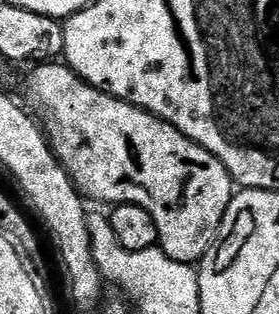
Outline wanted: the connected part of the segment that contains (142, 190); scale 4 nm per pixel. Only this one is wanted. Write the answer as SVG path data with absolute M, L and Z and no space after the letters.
M39 64L34 69L27 78L27 98L43 113L42 121L51 149L71 175L79 193L84 196L92 194L99 202L128 202L145 208L145 212L153 216L153 224L157 224L158 249L178 262L202 262L209 249L208 242L214 239L223 223L233 197L231 174L225 164L148 110L138 110L128 102L82 82L66 64Z

